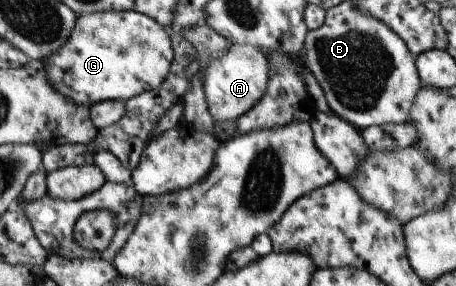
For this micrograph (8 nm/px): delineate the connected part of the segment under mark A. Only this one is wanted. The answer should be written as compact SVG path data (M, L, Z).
M234 44L221 56L211 58L209 64L201 66L203 88L212 119L225 125L242 117L251 110L265 94L269 82L269 62L267 55L255 46Z

